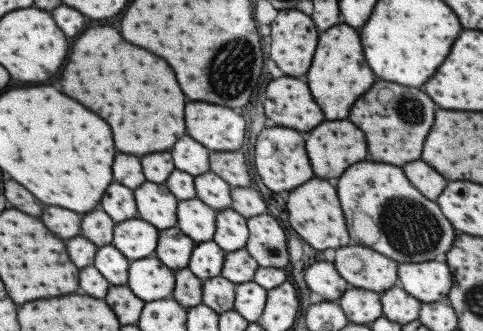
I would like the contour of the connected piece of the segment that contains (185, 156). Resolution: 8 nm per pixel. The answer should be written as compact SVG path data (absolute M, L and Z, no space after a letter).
M183 135L173 147L171 147L171 157L175 169L189 173L189 175L201 175L207 169L207 149L197 145L191 137Z

